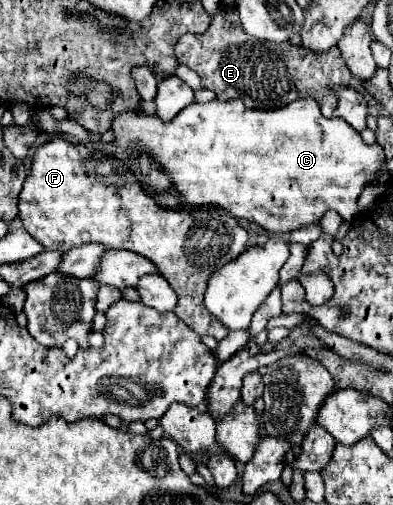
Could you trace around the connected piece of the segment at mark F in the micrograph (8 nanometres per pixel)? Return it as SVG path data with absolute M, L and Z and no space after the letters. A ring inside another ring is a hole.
M55 138L51 142L41 144L33 154L33 166L31 174L27 176L23 190L19 194L19 218L25 226L25 230L43 244L45 250L71 250L81 244L89 242L101 242L107 248L125 248L137 254L143 254L157 264L159 272L171 288L177 292L179 302L175 306L175 314L199 336L213 336L215 340L223 340L229 332L211 316L203 304L203 294L207 288L207 278L219 270L223 264L235 260L247 246L247 230L237 222L237 218L229 214L219 214L215 210L199 210L199 220L195 214L187 210L171 210L159 206L151 196L147 196L141 186L131 178L127 170L119 172L119 168L125 168L117 158L111 158L113 154L103 152L101 148L89 148L89 146L77 146L77 160L73 156L73 144L65 142L63 138Z

